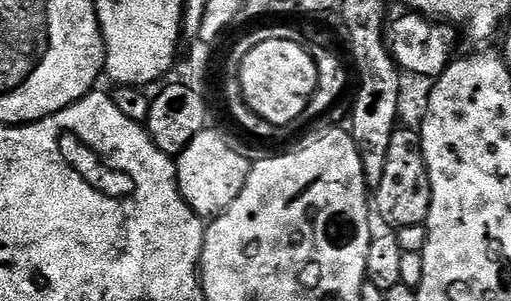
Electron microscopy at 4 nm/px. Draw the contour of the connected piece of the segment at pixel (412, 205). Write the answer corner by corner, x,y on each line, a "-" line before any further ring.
398,128
394,131
392,141
388,144
388,160
384,164
384,176
380,180
380,184
373,187
372,190
373,209
376,211
377,217
379,214
390,225
387,226
390,228
408,228
408,224
425,223
432,204
432,188
430,187
430,177
422,151
422,135
417,129
402,129

